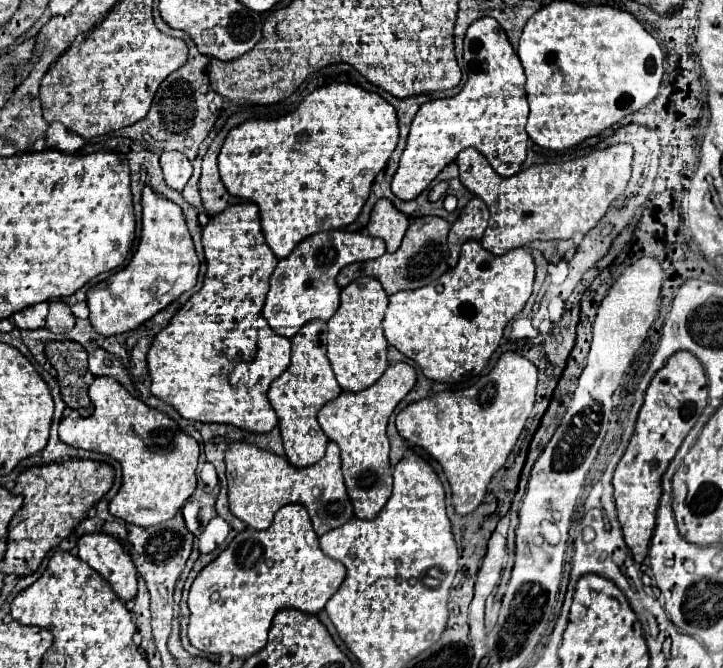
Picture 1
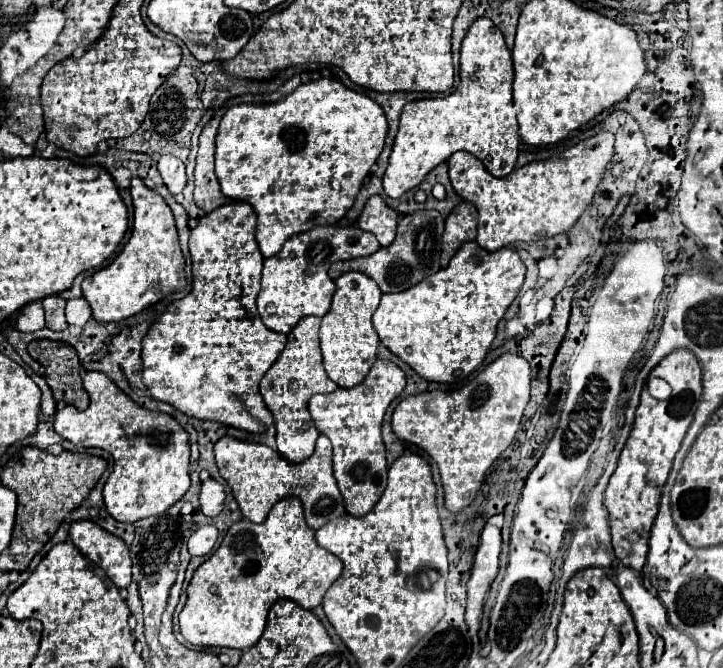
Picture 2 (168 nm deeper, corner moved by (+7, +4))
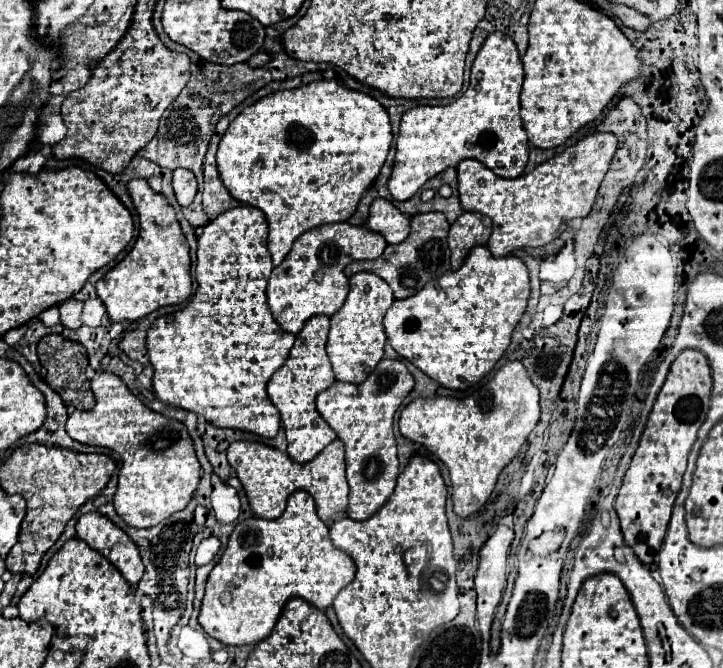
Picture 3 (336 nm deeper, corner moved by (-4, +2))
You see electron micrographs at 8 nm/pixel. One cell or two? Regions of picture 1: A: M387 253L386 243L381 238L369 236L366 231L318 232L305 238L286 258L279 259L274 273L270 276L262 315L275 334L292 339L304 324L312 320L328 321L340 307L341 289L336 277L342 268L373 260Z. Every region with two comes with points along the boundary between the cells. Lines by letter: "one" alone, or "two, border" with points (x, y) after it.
A: one

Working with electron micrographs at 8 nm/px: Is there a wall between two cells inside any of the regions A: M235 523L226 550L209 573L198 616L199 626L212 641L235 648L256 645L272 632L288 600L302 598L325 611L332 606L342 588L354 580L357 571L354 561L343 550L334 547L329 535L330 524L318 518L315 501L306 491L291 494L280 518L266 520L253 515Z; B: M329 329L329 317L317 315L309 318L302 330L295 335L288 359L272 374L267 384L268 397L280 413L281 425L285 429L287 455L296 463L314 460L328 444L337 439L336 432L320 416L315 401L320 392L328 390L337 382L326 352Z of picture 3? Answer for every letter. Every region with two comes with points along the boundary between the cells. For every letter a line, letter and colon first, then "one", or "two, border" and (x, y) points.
A: one
B: one

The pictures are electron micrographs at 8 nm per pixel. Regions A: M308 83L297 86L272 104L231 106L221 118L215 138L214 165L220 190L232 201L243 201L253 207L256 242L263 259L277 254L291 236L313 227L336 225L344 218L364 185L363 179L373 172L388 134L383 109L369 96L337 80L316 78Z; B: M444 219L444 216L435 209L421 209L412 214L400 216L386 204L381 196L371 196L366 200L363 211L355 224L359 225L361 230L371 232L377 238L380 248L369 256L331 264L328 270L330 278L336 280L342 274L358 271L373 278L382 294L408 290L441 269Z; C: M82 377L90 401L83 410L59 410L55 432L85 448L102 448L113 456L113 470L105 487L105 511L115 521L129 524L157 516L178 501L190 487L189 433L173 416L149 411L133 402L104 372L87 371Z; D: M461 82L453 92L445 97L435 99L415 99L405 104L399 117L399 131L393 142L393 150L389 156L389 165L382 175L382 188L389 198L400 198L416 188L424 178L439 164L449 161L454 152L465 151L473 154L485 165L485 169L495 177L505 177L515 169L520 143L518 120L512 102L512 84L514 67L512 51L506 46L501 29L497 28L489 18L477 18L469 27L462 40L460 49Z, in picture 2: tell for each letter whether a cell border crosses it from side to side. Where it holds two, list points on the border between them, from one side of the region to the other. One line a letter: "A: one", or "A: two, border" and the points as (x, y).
A: one
B: two, border (401, 216), (397, 220), (395, 236), (392, 242), (380, 247)
C: one
D: one

